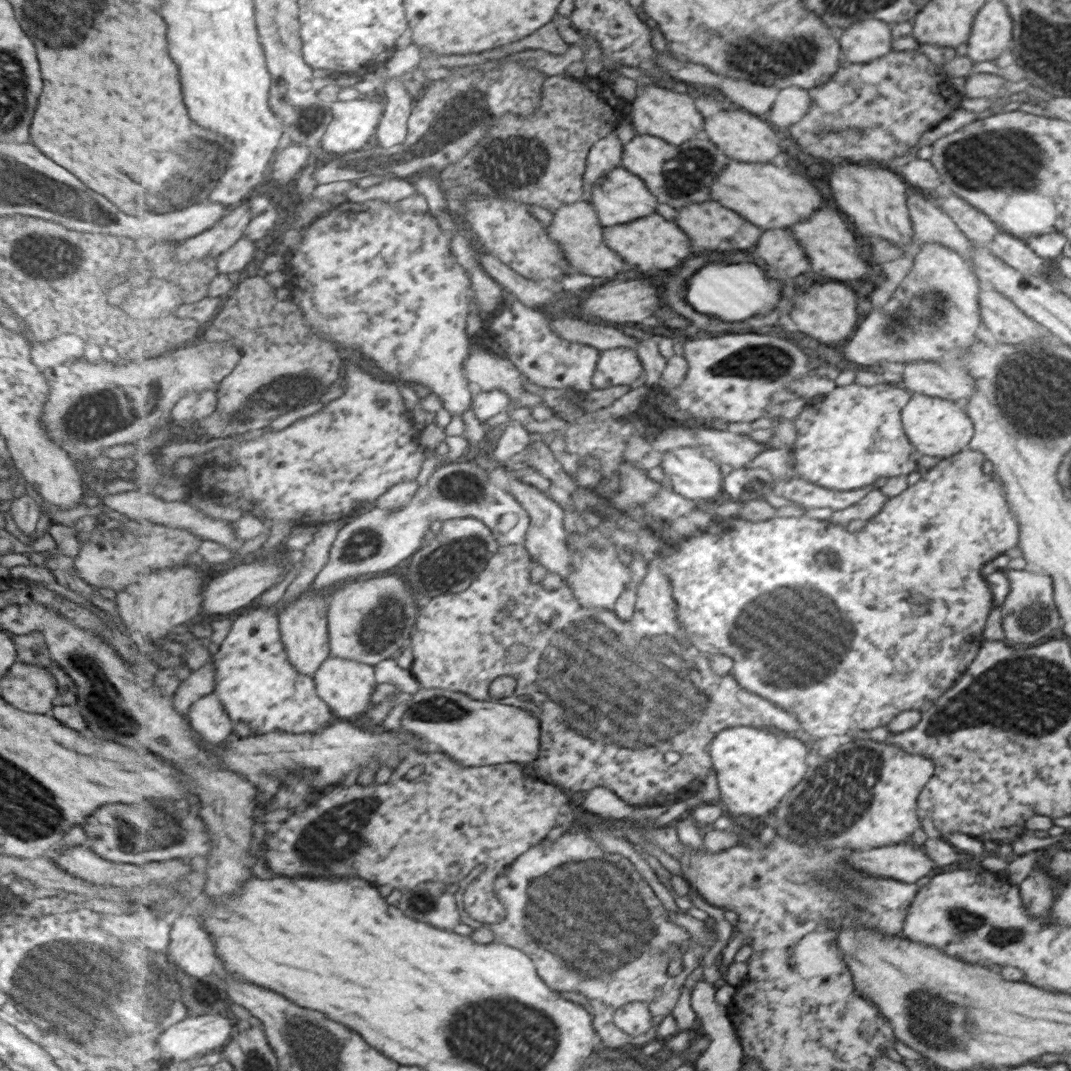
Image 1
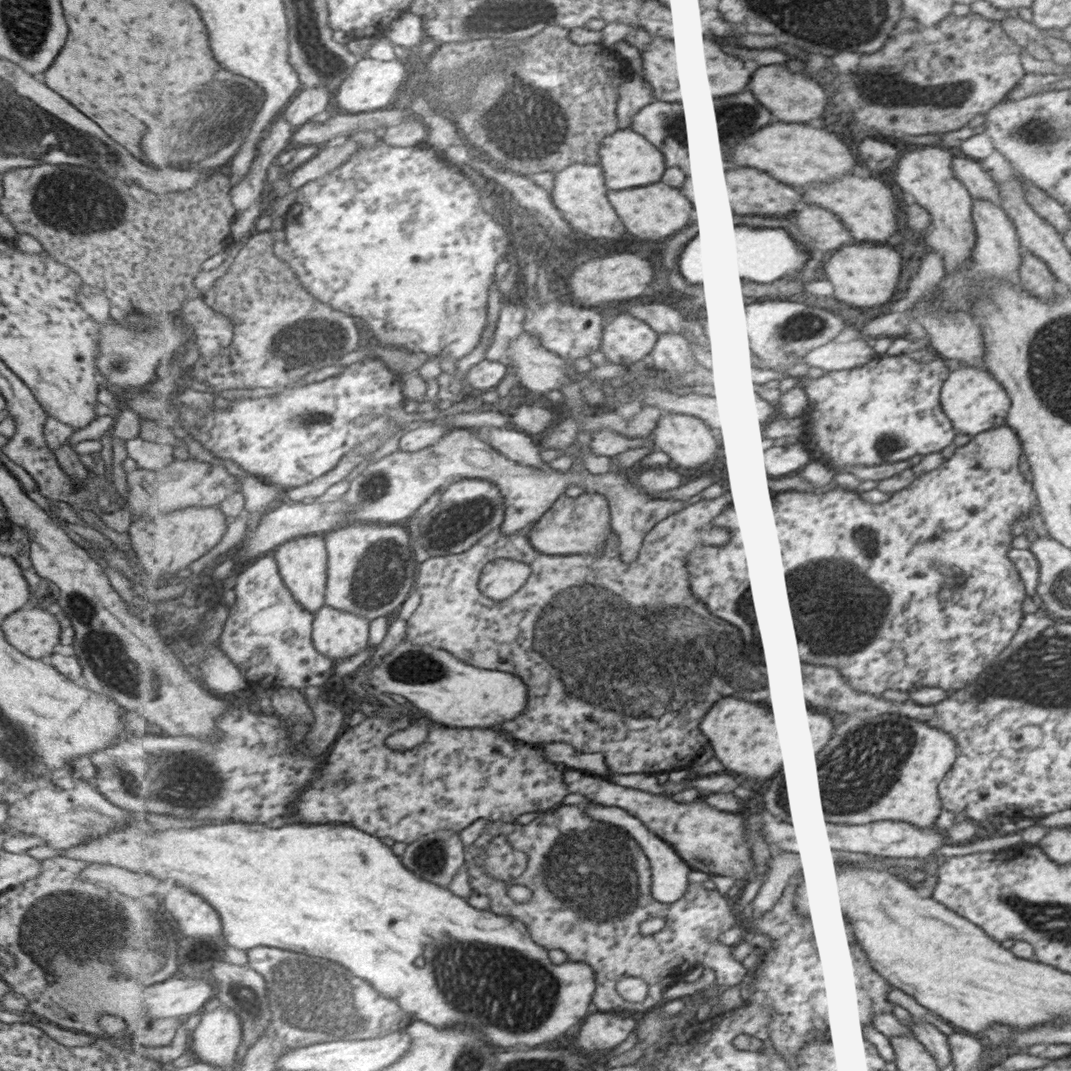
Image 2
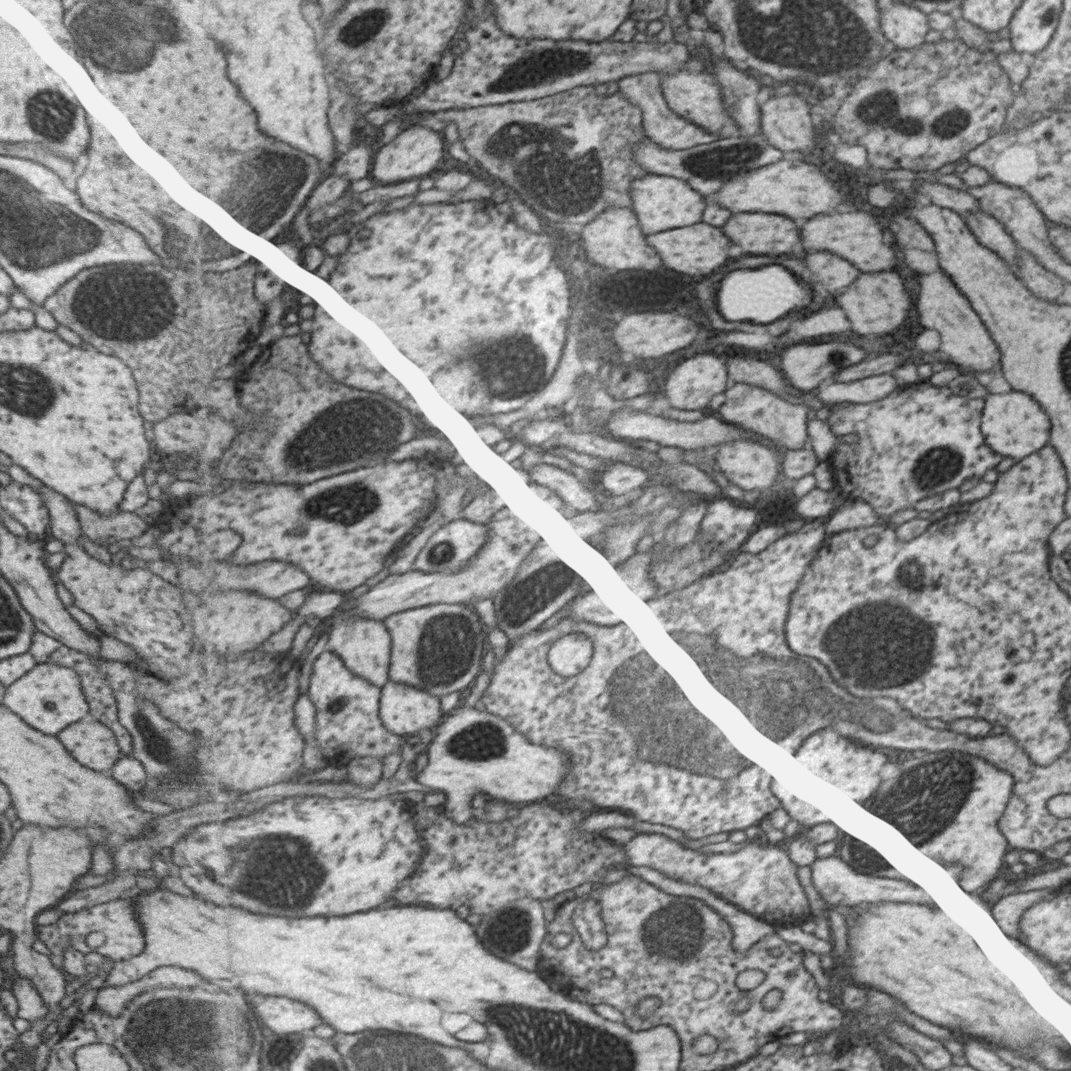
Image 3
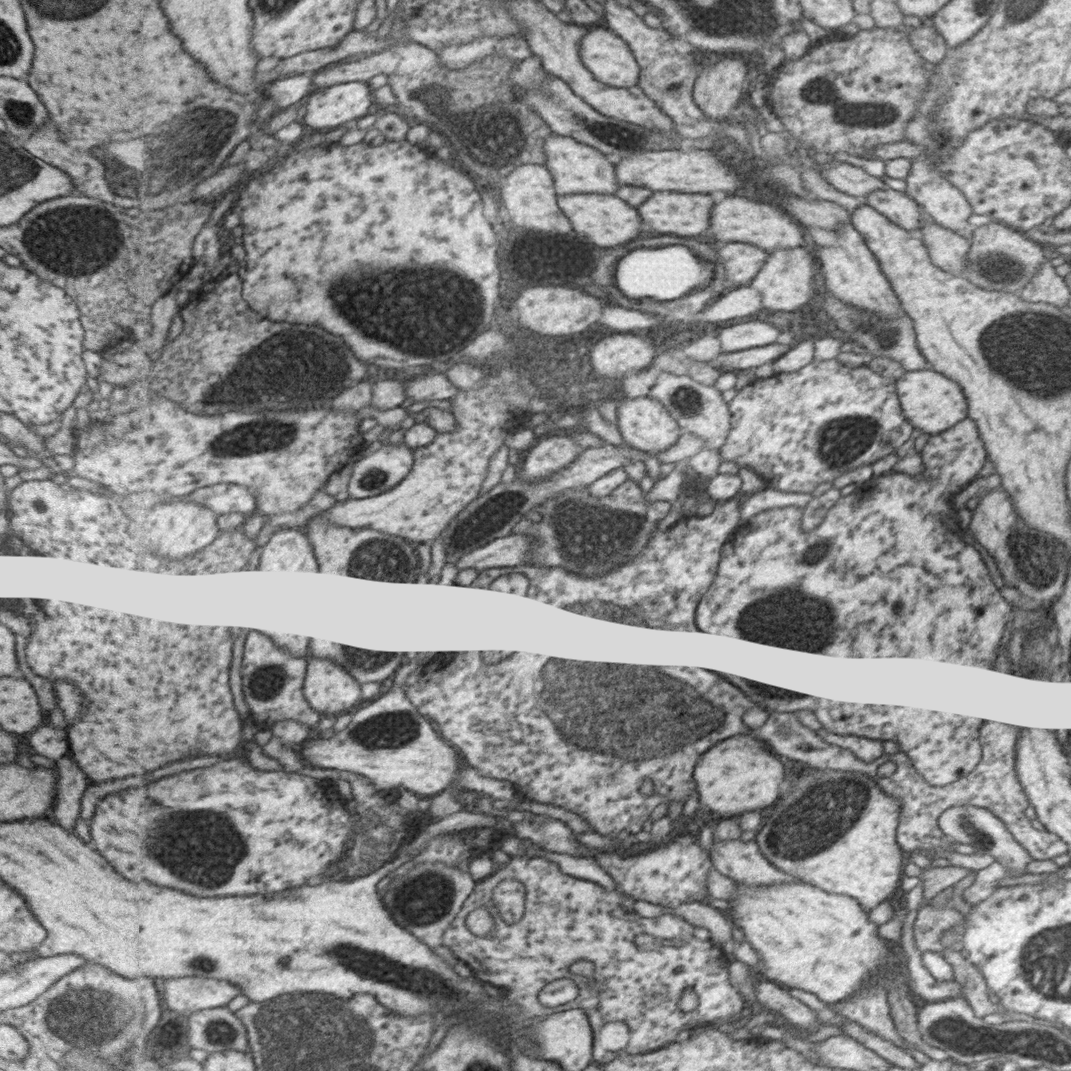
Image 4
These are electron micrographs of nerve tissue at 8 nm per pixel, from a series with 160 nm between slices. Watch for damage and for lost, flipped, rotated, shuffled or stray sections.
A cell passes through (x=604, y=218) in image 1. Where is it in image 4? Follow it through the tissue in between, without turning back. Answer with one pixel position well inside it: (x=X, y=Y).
(x=578, y=168)

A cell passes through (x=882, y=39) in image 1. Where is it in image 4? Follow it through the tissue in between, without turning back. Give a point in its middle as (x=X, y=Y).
(x=829, y=8)

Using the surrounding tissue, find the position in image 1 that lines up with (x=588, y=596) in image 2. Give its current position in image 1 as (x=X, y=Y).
(x=586, y=629)

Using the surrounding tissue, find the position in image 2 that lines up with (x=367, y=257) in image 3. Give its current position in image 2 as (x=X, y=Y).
(x=316, y=186)

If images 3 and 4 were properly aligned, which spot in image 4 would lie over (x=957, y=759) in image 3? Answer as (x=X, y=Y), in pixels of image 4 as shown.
(x=861, y=774)

